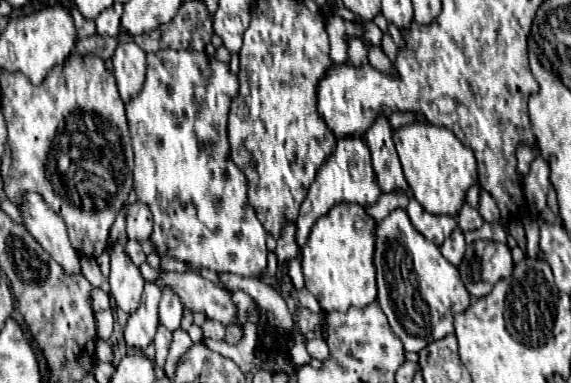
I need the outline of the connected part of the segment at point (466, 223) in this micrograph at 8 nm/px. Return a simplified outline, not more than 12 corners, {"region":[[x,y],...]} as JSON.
{"region":[[468,203],[458,211],[456,221],[464,233],[480,229],[484,219]]}

